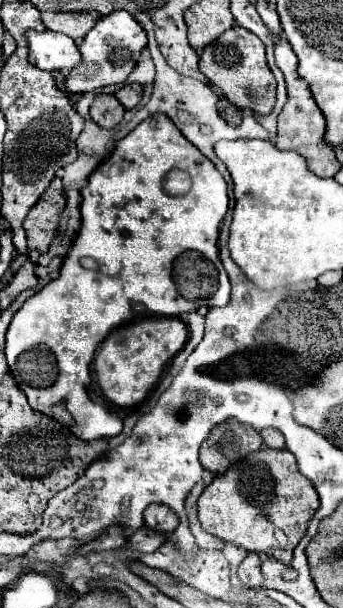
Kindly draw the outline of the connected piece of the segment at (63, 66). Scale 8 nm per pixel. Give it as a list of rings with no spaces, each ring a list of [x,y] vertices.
[[[28,31],[28,45],[30,45],[30,63],[38,69],[46,71],[72,71],[80,65],[82,55],[74,39],[54,33],[54,31]]]

